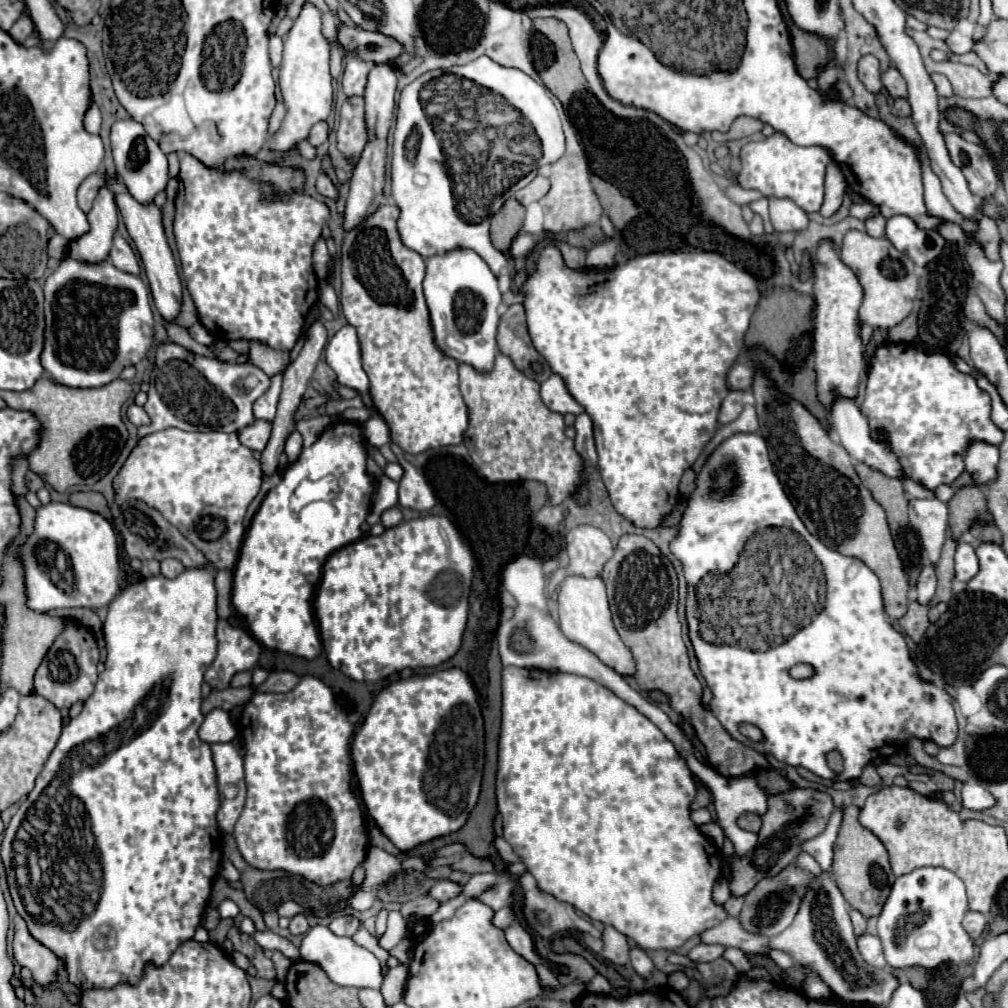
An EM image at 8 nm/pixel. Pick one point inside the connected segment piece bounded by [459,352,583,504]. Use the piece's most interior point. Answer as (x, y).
(511, 436)

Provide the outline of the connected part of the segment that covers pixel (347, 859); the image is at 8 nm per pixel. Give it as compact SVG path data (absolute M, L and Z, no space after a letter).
M305 676L285 694L255 694L251 702L243 706L241 738L245 748L247 798L233 838L247 864L259 870L299 874L321 886L353 876L353 870L367 856L369 836L363 826L359 802L351 792L351 736L353 726L337 708L331 688L313 676Z

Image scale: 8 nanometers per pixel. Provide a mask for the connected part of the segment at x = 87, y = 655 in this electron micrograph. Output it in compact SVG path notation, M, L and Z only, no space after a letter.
M73 620L63 622L63 632L55 638L53 646L45 654L41 666L35 672L35 692L53 702L57 708L71 708L75 702L85 702L97 682L99 650L93 632Z

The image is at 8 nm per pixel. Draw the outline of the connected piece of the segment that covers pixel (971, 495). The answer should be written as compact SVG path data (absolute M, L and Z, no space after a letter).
M965 486L957 490L949 506L949 530L955 540L959 540L975 522L975 518L987 512L987 502L983 488L979 486Z

